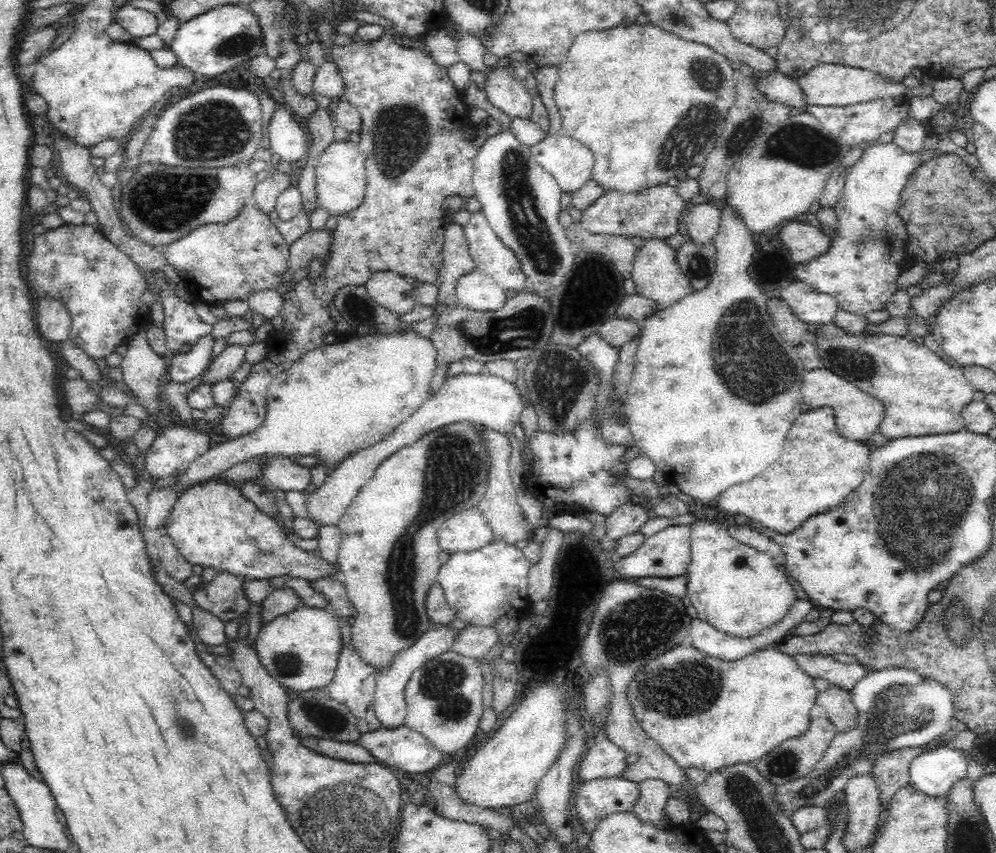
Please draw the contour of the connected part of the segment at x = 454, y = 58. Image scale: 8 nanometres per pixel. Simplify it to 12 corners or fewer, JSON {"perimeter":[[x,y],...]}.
{"perimeter":[[444,27],[420,39],[438,66],[459,61],[457,37]]}

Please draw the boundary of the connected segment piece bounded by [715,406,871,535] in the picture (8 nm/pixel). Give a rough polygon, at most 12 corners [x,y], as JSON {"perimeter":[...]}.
{"perimeter":[[835,410],[794,421],[778,462],[715,506],[790,534],[861,485],[867,444]]}

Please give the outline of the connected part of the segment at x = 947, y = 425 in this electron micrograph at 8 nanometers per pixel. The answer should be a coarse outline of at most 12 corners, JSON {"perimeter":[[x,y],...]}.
{"perimeter":[[898,335],[811,338],[824,369],[885,406],[890,440],[958,432],[975,390]]}

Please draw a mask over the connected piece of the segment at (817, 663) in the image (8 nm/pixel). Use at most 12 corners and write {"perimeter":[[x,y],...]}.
{"perimeter":[[829,655],[790,657],[814,680],[823,678],[846,691],[867,668]]}

